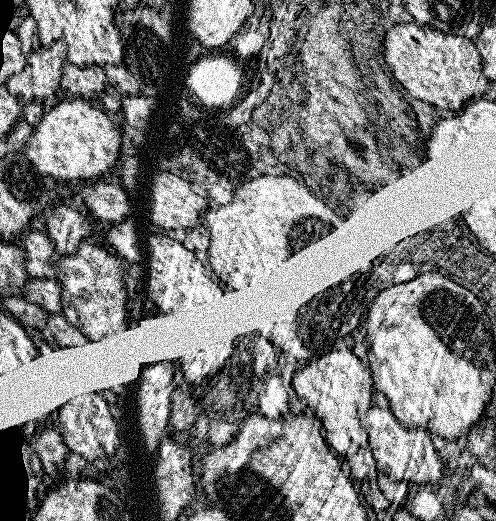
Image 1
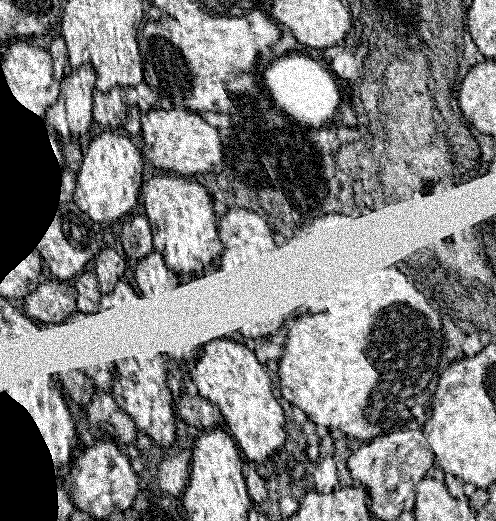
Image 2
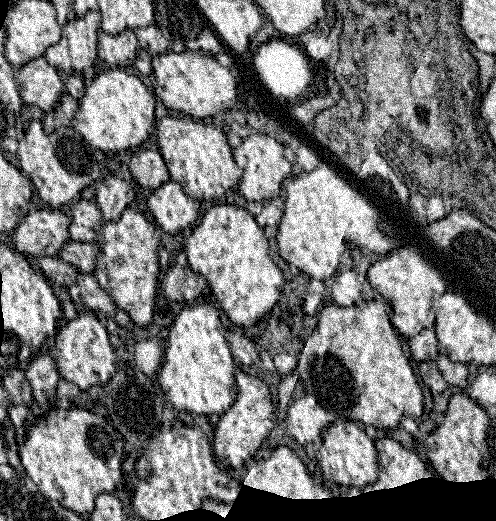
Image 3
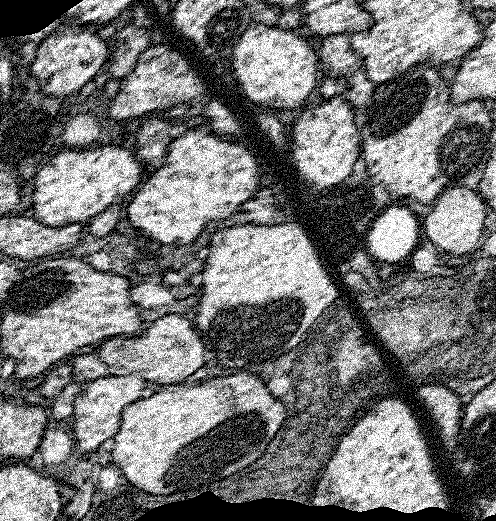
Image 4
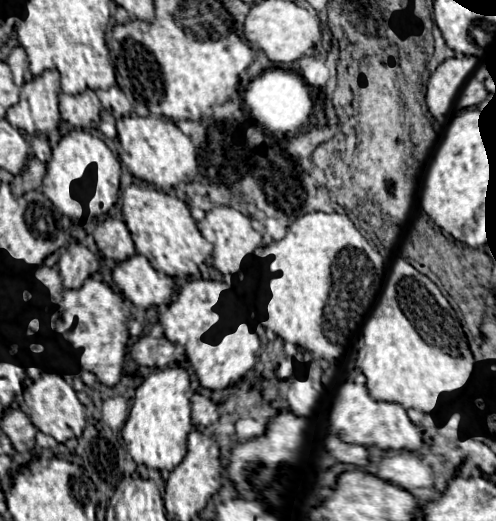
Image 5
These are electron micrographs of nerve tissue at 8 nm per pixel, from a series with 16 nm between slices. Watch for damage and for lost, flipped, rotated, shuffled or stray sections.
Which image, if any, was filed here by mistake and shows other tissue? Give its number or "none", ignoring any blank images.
none

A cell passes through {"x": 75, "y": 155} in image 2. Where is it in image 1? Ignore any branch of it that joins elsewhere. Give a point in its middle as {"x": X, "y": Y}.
{"x": 32, "y": 111}

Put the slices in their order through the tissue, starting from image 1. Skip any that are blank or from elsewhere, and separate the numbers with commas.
1, 3, 5, 4, 2

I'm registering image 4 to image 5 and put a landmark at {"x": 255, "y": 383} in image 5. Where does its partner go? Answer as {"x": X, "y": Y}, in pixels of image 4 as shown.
{"x": 147, "y": 253}

